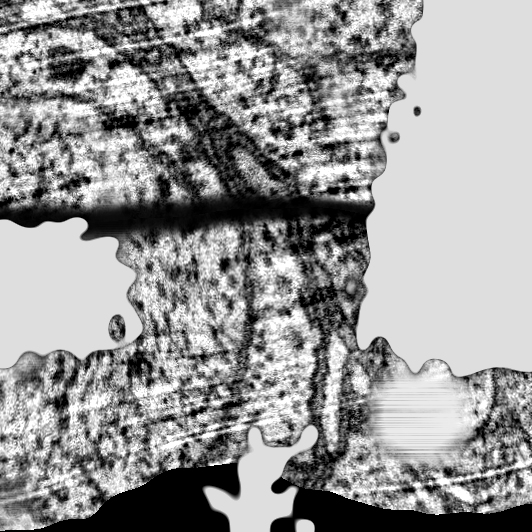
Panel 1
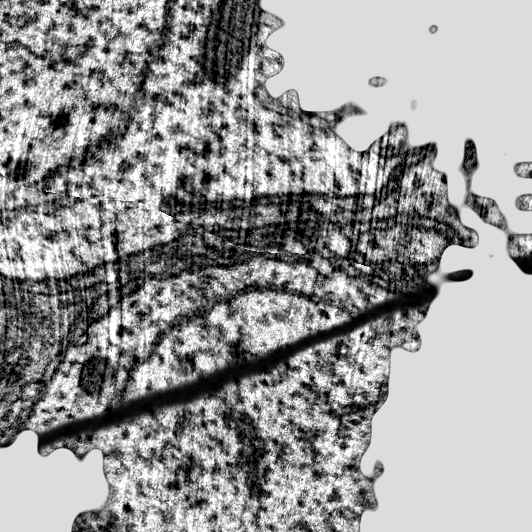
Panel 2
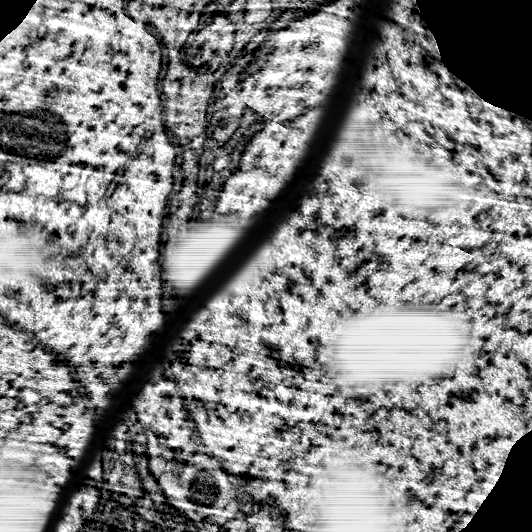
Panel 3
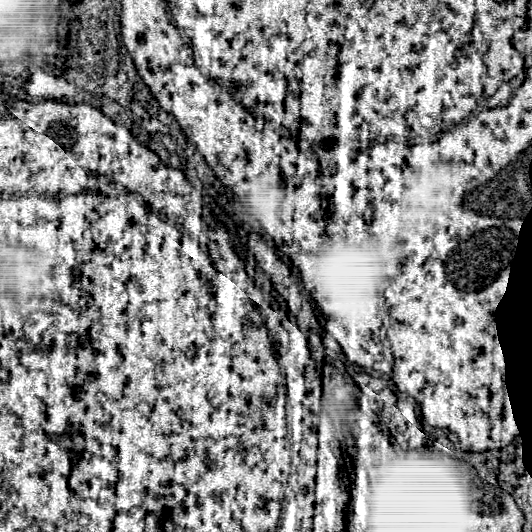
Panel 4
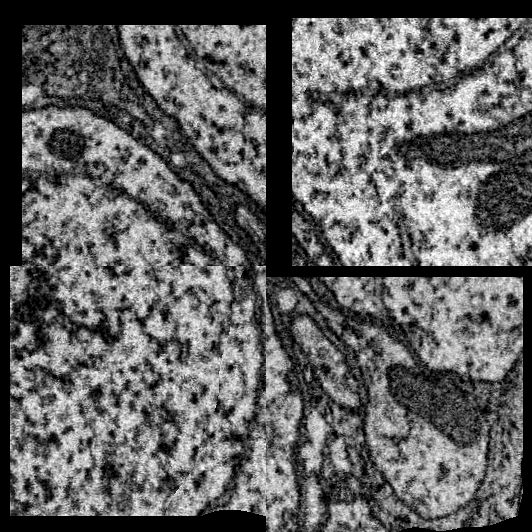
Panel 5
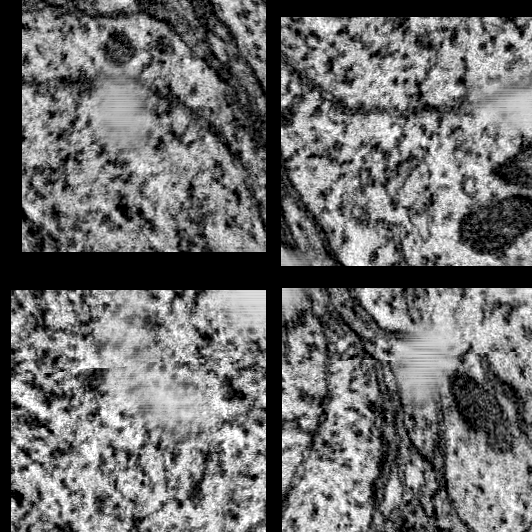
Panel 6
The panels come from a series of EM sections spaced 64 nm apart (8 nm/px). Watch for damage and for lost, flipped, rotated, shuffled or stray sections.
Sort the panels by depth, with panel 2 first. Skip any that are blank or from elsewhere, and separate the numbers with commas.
2, 5, 1, 4, 6, 3

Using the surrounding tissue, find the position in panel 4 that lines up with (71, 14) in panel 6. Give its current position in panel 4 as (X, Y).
(6, 95)

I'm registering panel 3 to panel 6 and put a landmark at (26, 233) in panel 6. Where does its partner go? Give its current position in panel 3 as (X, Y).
(358, 405)

